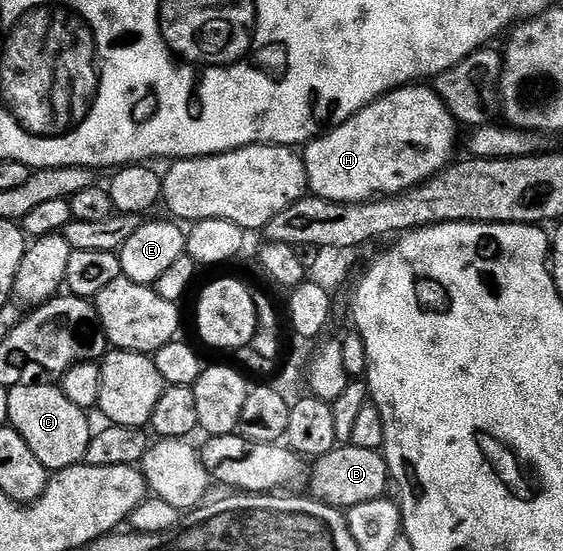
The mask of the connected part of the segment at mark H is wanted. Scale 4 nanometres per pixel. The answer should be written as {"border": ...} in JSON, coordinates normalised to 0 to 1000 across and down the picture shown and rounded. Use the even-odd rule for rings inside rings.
{"border":[[[762,154],[709,156],[677,178],[663,180],[623,214],[629,221],[664,214],[671,225],[657,229],[657,236],[643,236],[643,229],[636,229],[636,236],[622,236],[622,216],[611,218],[542,260],[544,328],[558,323],[558,336],[547,345],[560,359],[579,352],[575,363],[584,367],[595,367],[599,359],[654,367],[716,352],[719,345],[774,321],[801,299],[808,285],[817,223]]]}

